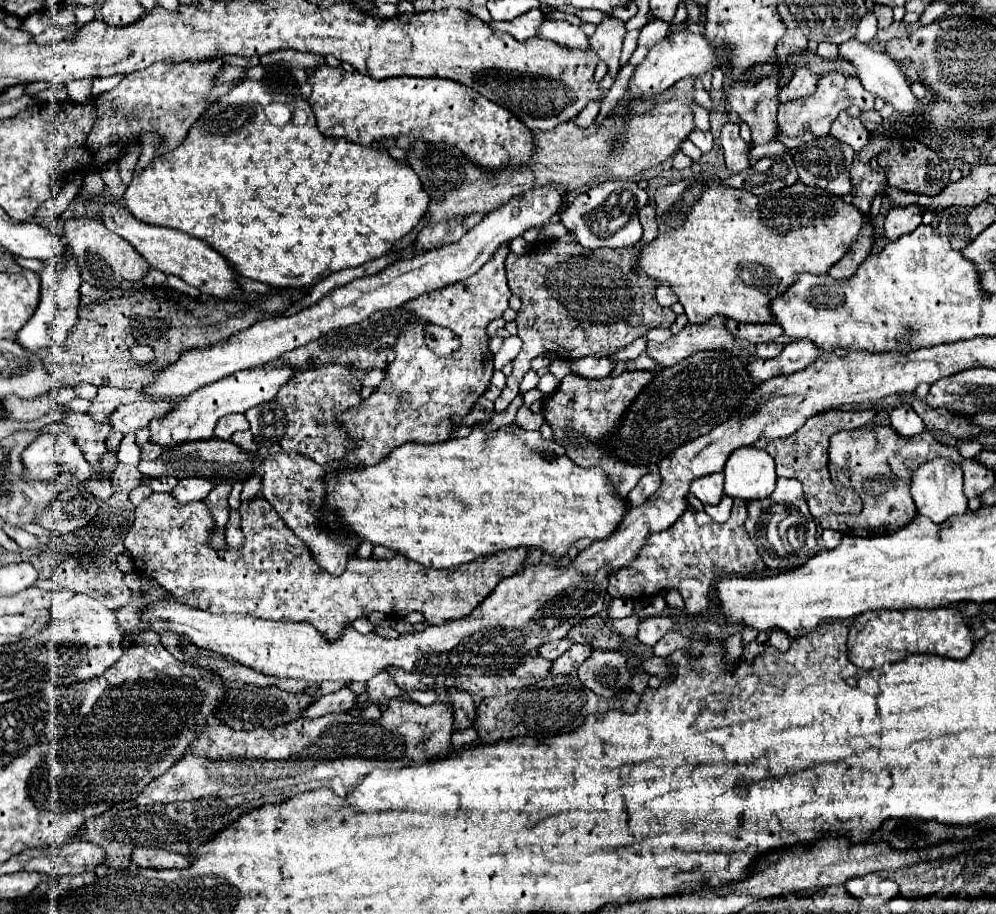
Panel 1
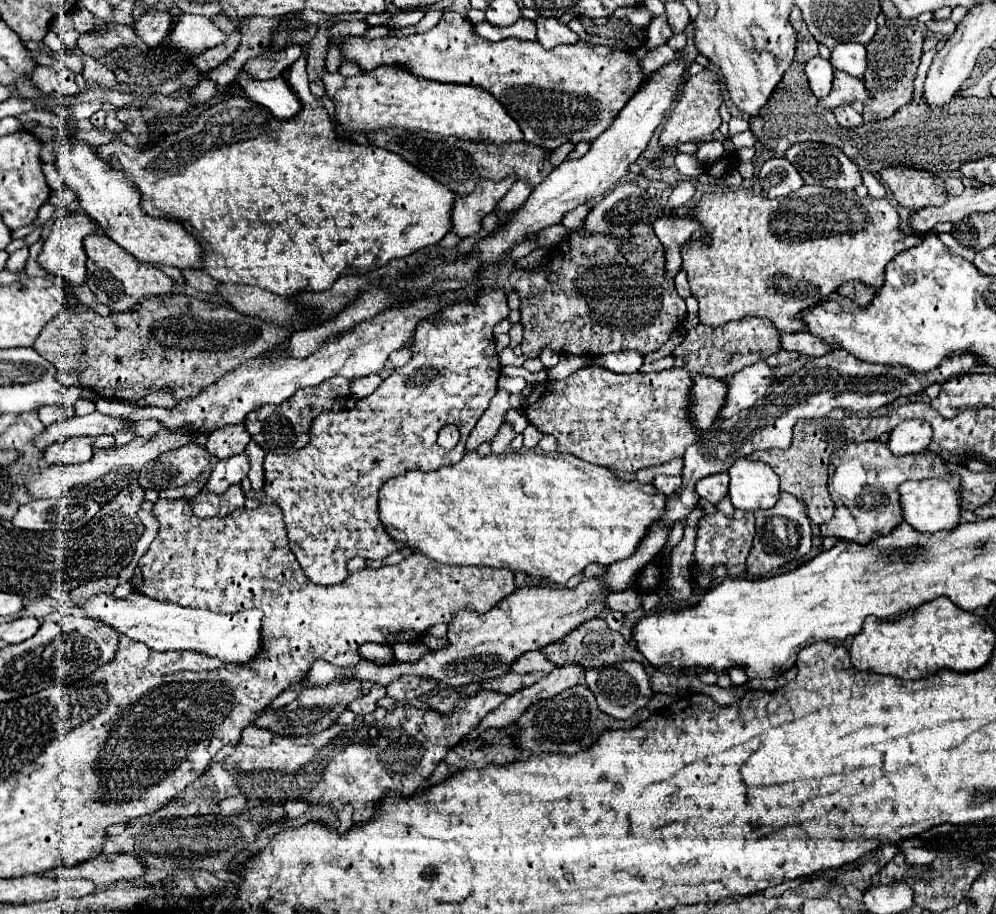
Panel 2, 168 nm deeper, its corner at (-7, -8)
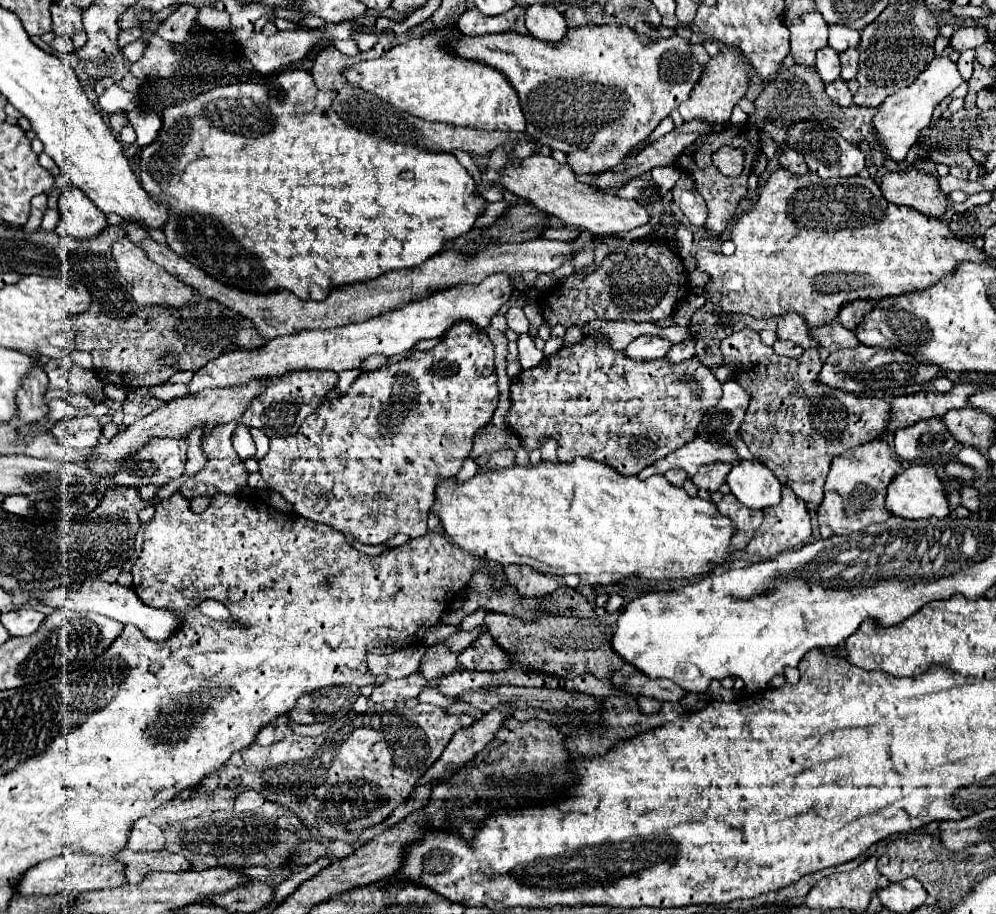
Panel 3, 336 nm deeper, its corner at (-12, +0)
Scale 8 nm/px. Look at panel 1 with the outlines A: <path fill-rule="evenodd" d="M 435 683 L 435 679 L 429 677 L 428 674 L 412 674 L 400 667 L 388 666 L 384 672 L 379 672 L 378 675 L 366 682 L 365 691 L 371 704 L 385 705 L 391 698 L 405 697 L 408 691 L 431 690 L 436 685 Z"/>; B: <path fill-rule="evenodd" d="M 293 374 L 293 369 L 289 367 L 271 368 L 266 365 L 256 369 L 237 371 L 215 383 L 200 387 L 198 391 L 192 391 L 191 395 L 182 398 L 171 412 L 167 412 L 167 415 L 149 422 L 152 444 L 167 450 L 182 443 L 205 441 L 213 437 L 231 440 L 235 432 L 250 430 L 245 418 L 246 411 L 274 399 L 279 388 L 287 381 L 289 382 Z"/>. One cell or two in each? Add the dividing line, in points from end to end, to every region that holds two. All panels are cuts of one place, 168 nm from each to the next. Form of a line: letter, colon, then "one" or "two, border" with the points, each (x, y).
A: two, border (384, 671), (395, 683), (405, 695)
B: two, border (244, 414), (230, 413), (223, 416), (213, 429), (214, 436)

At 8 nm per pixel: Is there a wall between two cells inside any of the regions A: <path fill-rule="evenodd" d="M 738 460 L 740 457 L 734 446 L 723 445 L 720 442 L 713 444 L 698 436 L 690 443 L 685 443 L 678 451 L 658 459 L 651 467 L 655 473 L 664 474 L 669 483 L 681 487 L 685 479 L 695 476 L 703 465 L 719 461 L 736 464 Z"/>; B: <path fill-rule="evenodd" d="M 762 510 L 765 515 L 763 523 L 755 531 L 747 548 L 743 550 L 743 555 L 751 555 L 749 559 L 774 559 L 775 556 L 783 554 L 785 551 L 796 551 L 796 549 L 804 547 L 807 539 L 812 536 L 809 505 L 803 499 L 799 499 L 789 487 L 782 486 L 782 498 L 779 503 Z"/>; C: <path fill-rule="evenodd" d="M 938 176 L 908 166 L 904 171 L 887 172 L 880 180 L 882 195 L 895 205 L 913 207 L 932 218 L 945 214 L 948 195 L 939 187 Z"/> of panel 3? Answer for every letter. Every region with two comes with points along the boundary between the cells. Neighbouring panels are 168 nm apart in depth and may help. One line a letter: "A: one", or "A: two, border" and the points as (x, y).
A: two, border (664, 474), (667, 470), (677, 467), (681, 468), (688, 476)
B: one
C: one

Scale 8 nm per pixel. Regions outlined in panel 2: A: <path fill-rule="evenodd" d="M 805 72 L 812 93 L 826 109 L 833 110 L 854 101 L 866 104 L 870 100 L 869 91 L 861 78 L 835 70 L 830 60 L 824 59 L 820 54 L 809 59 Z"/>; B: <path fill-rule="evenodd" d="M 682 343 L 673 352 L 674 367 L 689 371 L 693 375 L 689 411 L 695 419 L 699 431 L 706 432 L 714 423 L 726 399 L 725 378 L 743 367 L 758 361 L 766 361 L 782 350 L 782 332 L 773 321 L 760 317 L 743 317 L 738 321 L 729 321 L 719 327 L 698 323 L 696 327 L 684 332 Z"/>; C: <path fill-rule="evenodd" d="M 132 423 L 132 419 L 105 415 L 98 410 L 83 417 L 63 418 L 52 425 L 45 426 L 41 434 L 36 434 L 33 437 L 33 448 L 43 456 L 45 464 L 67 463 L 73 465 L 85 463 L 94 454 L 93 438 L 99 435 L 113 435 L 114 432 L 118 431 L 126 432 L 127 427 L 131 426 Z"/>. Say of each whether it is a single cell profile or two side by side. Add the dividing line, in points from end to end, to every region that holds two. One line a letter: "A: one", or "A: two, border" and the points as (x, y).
A: two, border (835, 70), (829, 92), (819, 100)
B: two, border (693, 376), (704, 374), (724, 380)
C: two, border (92, 438), (83, 435), (57, 440), (41, 454)

